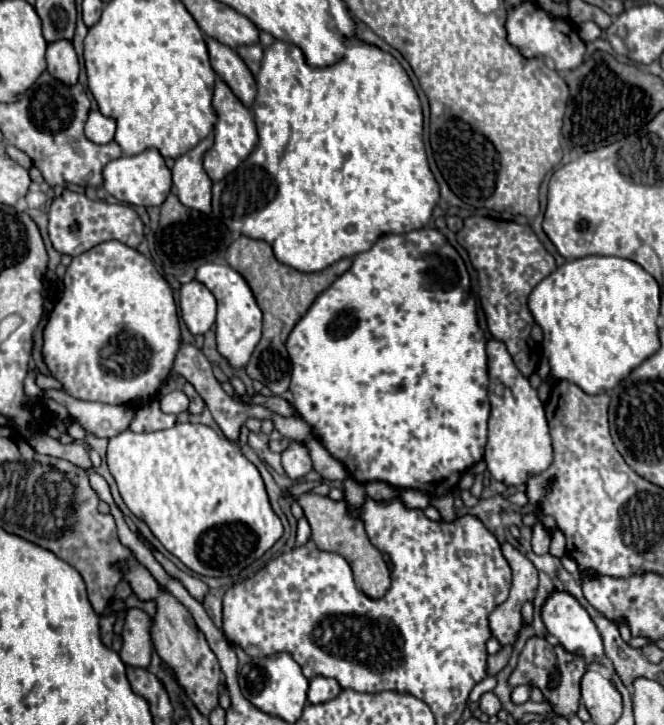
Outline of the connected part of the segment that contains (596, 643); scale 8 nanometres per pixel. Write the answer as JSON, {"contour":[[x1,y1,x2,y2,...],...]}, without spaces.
{"contour":[[555,591,543,605,543,623,549,635,557,637,561,645,579,657,603,659,603,639,591,621,589,613,571,599,571,595]]}

